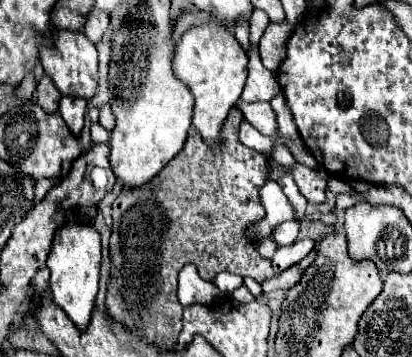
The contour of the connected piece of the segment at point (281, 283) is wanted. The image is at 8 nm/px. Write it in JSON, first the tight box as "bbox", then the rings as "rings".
{"bbox":[261,252,315,292],"rings":[[[311,252],[309,256],[305,256],[301,262],[297,262],[295,266],[291,266],[291,268],[287,268],[285,272],[281,272],[281,274],[277,274],[277,276],[273,276],[273,278],[269,278],[269,280],[265,280],[263,284],[261,284],[261,288],[263,288],[263,292],[273,292],[273,290],[289,290],[289,288],[293,288],[299,280],[301,280],[301,276],[303,276],[303,272],[311,266],[311,262],[315,260],[315,252]]]}

